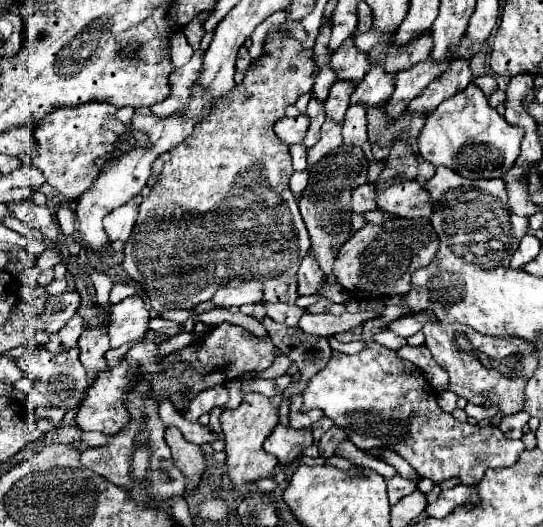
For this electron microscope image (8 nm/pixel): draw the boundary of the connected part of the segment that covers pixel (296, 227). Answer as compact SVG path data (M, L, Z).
M281 27L271 31L265 43L265 53L251 63L251 67L245 73L245 79L241 85L235 85L231 89L231 93L227 93L227 97L223 97L223 101L215 101L211 113L207 117L203 117L203 121L199 121L193 129L191 135L187 135L179 145L175 145L169 153L171 159L163 165L163 173L159 175L159 179L155 181L151 195L143 199L141 209L139 209L139 217L137 217L137 225L129 237L129 243L125 245L125 271L129 273L129 277L143 287L143 291L149 297L151 307L161 313L165 309L193 309L197 303L203 303L207 299L211 299L215 295L215 291L223 285L227 285L231 279L235 277L251 277L251 265L267 265L265 275L267 277L293 277L297 273L299 261L305 257L307 249L311 247L309 241L309 233L305 229L305 223L301 221L299 215L299 207L297 207L297 199L293 197L291 189L289 189L289 177L293 173L293 165L291 165L291 155L289 149L283 141L277 139L273 125L277 119L281 119L285 115L285 107L289 107L291 103L297 101L299 95L309 93L311 91L311 73L313 73L313 57L312 49L305 49L298 41L287 39L281 35Z

